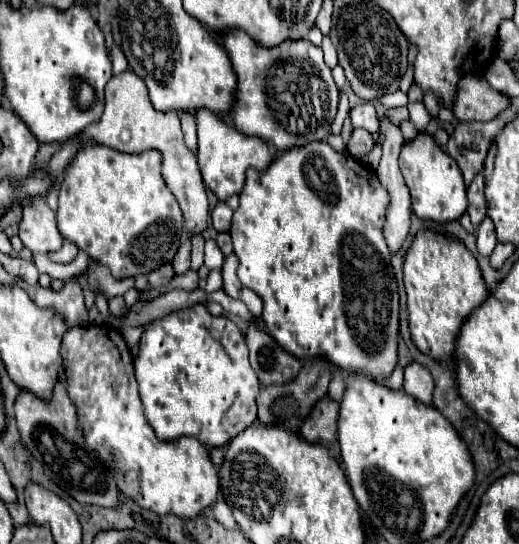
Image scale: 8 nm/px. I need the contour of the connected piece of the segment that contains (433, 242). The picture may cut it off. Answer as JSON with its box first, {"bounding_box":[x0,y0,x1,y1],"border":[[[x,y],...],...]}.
{"bounding_box":[404,229,488,359],"border":[[[422,229],[416,233],[406,257],[404,257],[404,285],[406,285],[406,295],[408,295],[408,321],[410,321],[410,333],[414,345],[422,351],[428,353],[434,359],[452,359],[454,353],[454,341],[460,331],[462,321],[478,307],[484,303],[488,297],[488,287],[480,275],[480,267],[474,259],[474,255],[466,249],[466,245],[454,237],[446,237],[442,233]]]}

